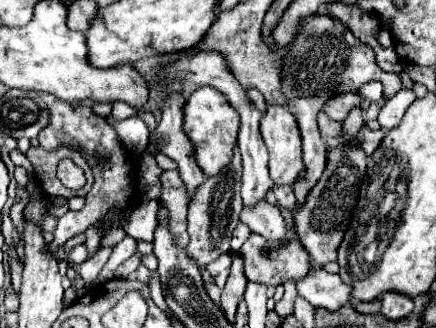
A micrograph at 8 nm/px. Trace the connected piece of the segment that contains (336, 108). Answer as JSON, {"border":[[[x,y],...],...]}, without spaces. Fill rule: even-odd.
{"border":[[[341,94],[341,96],[333,96],[333,100],[329,100],[329,104],[325,104],[323,112],[331,118],[331,120],[337,120],[337,122],[343,122],[345,116],[349,114],[351,106],[353,104],[359,104],[361,102],[361,96],[359,94]]]}

